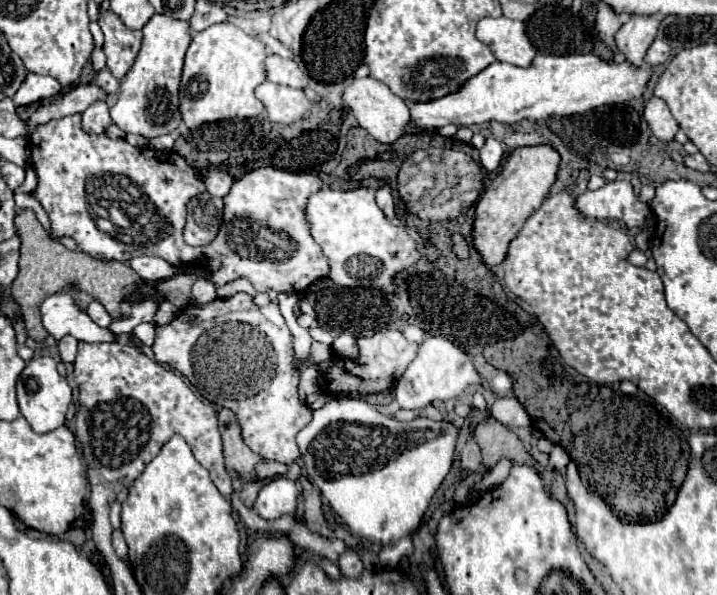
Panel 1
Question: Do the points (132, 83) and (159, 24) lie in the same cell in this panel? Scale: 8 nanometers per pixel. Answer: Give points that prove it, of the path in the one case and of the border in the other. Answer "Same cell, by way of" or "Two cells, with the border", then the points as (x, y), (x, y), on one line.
Same cell, by way of (138, 66), (159, 47)

